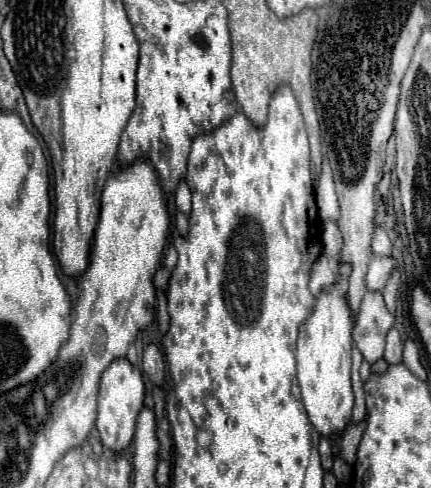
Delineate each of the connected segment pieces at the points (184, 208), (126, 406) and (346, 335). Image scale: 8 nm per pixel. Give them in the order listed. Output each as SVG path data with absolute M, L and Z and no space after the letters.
M182 180L182 184L178 184L178 190L176 190L176 206L180 212L184 212L186 216L190 216L190 190L186 186L186 182Z
M116 358L102 374L100 394L98 394L96 428L100 432L100 440L104 446L118 452L132 442L134 430L136 430L136 418L144 408L144 398L146 398L146 386L144 386L140 368L130 364L126 358Z
M348 264L338 266L338 282L330 286L316 300L314 312L302 324L298 336L298 382L302 390L302 400L310 422L316 432L324 438L332 438L342 434L352 418L352 384L350 384L350 350L352 350L352 318L350 308L344 300L346 296L346 276L350 268Z

